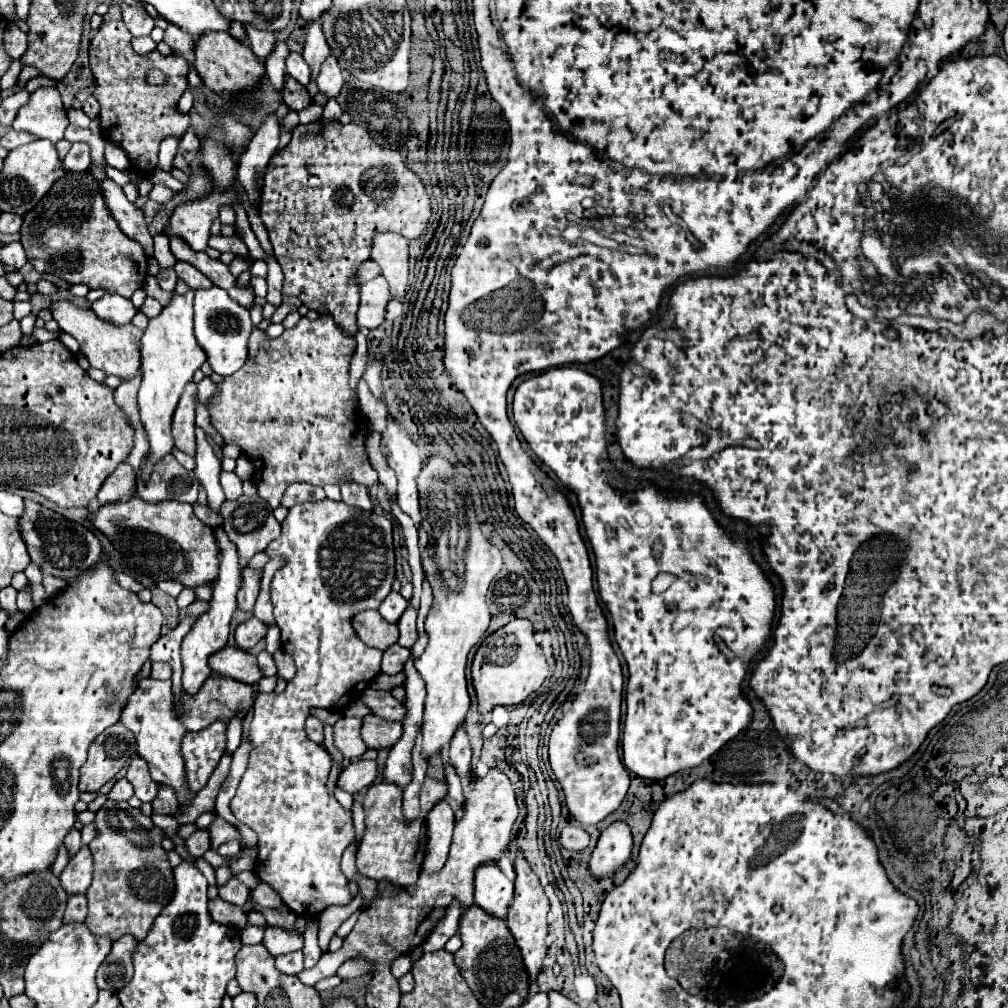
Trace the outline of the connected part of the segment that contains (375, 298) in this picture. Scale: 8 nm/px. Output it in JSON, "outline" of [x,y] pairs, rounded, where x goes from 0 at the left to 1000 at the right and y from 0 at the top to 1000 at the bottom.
{"outline":[[[374,275],[366,281],[358,283],[358,303],[354,309],[356,324],[372,326],[382,318],[382,305],[386,301],[386,283],[382,275]]]}

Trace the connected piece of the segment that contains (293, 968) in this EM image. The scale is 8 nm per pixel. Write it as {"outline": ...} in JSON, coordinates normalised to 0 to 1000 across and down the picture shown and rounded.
{"outline":[[[291,943],[291,945],[285,945],[285,947],[277,947],[275,953],[273,953],[273,959],[279,965],[295,967],[301,961],[301,945],[299,943]]]}

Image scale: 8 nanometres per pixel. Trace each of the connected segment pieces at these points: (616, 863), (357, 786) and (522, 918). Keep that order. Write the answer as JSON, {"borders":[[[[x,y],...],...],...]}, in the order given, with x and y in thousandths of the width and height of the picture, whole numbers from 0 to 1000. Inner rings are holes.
{"borders":[[[[610,814],[608,818],[604,818],[596,826],[592,840],[588,842],[584,854],[586,868],[588,870],[608,868],[626,850],[626,840],[628,840],[628,832],[624,818],[618,814]]],[[[356,753],[354,757],[348,757],[346,761],[340,763],[334,779],[344,787],[352,789],[358,787],[362,781],[368,781],[372,773],[374,773],[374,757]]],[[[513,844],[513,850],[511,850],[511,864],[513,864],[513,874],[511,874],[511,892],[505,900],[505,912],[503,912],[503,918],[505,918],[505,924],[507,928],[511,930],[511,936],[513,939],[517,941],[517,949],[519,949],[519,955],[521,955],[521,961],[525,965],[525,977],[531,975],[533,967],[537,965],[539,961],[539,953],[543,949],[543,904],[545,904],[545,892],[543,888],[539,886],[539,880],[533,872],[533,868],[527,864],[527,860],[523,858],[523,854],[519,852],[519,848]]]]}

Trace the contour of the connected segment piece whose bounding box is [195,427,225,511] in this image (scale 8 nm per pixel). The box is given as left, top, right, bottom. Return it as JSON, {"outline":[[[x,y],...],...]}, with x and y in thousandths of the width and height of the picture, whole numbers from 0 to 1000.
{"outline":[[[195,424],[195,451],[193,451],[195,463],[193,471],[199,479],[199,483],[205,487],[207,493],[207,503],[211,507],[217,507],[219,499],[223,497],[219,479],[217,479],[217,467],[219,467],[219,457],[215,455],[211,443],[205,439],[201,426]]]}

